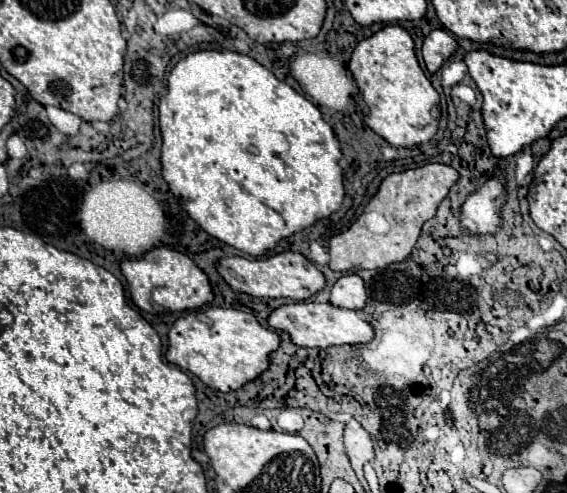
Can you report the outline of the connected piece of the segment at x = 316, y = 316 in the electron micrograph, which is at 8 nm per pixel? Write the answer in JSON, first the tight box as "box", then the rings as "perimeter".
{"box":[269,302,375,348],"perimeter":[[[291,302],[285,306],[279,306],[269,316],[269,326],[277,330],[285,330],[291,334],[291,340],[297,346],[309,346],[309,348],[327,348],[337,344],[365,344],[371,342],[375,336],[373,326],[359,314],[359,310],[339,308],[331,302]]]}

